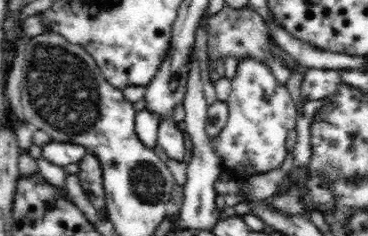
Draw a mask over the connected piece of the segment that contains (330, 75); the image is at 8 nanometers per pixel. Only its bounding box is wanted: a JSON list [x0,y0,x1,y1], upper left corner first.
[300,68,342,101]

